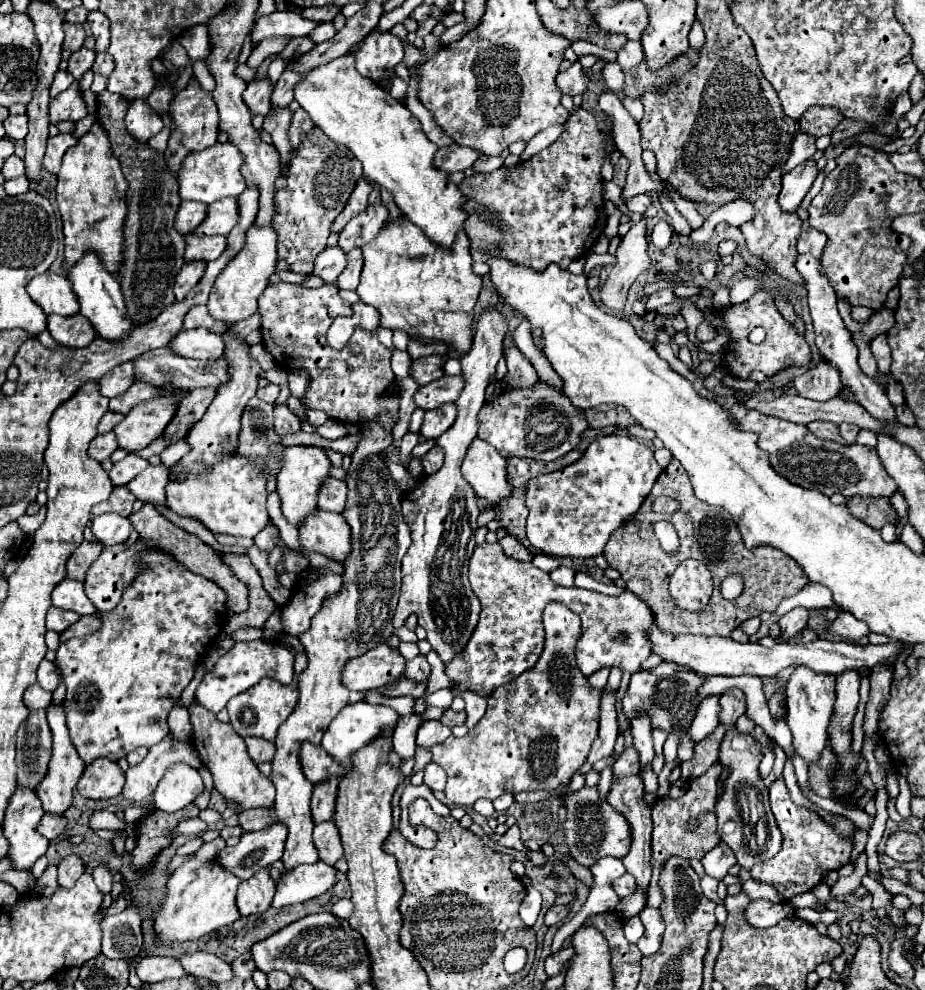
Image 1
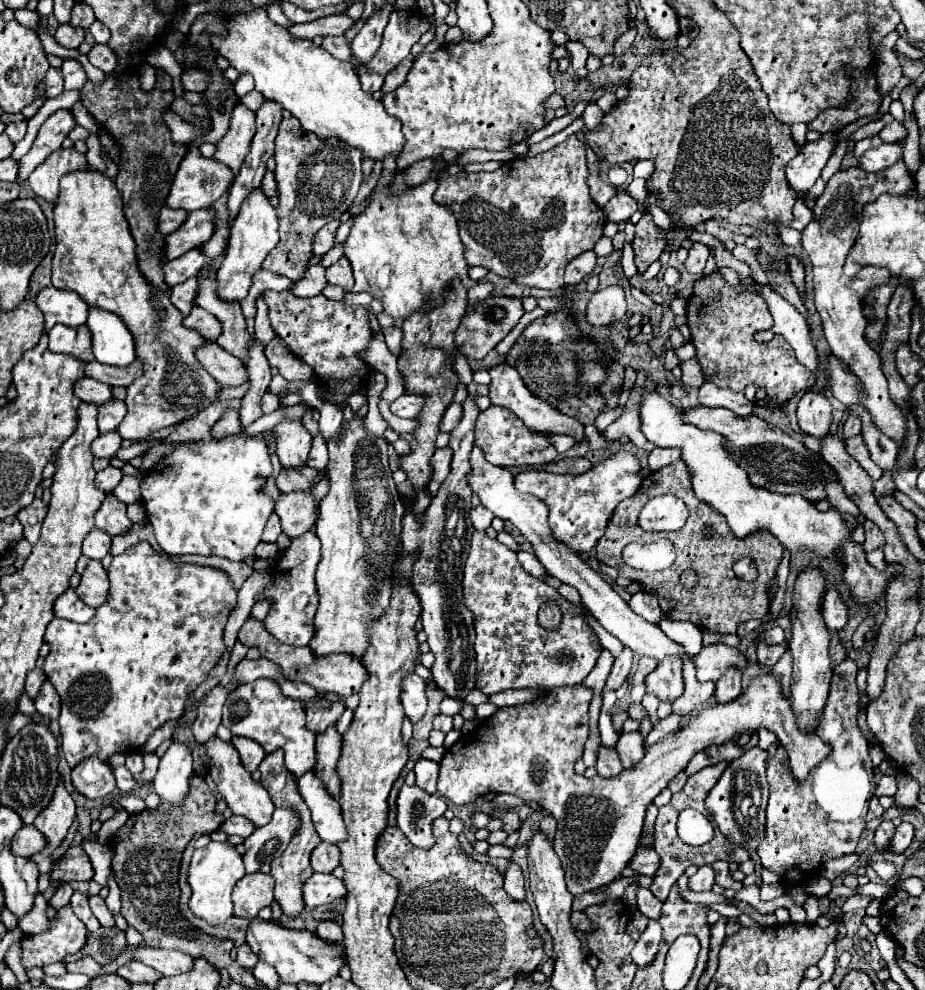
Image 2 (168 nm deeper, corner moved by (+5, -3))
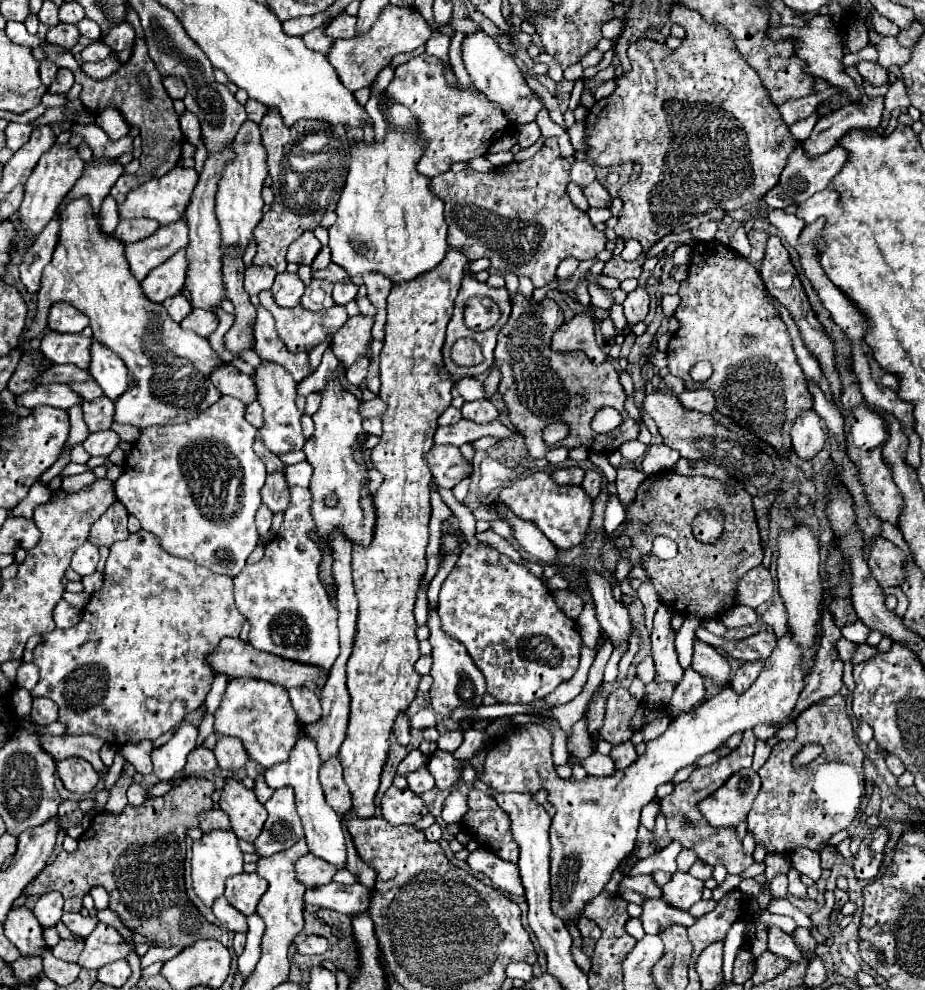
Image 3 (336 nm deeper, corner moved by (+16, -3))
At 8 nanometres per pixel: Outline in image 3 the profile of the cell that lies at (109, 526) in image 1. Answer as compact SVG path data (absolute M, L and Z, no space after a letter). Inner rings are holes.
M84 542L76 554L72 556L72 570L78 572L80 576L88 576L96 570L98 564L98 548L92 542Z

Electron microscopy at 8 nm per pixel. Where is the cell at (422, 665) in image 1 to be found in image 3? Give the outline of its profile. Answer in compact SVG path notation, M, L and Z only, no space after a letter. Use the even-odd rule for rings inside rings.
M402 712L398 716L398 720L394 722L394 736L396 736L396 742L400 746L408 746L408 742L410 742L410 722L408 722L406 712Z

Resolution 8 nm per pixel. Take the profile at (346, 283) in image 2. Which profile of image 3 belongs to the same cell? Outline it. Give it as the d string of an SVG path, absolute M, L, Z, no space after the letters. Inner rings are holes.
M330 264L330 266L324 268L324 270L316 270L316 272L314 272L314 278L318 278L318 280L328 280L328 282L348 282L348 280L350 280L348 272L344 272L344 268L340 268L338 264Z

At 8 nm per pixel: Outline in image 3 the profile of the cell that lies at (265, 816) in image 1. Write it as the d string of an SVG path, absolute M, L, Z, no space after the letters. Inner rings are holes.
M218 808L218 810L208 810L200 814L200 824L198 828L202 832L210 832L210 830L228 830L230 828L230 818Z

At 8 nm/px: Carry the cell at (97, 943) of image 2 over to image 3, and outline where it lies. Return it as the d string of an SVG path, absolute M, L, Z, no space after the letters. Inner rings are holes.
M60 940L58 946L54 946L54 956L66 962L76 962L80 952L84 948L84 942L76 942L76 940Z

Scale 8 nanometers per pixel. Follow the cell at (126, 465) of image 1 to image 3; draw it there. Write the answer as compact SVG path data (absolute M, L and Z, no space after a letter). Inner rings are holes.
M84 472L84 474L76 474L76 476L68 476L68 478L64 478L64 482L62 482L62 490L64 492L78 492L78 490L82 490L84 486L90 486L92 482L96 480L96 476L94 476L94 472Z

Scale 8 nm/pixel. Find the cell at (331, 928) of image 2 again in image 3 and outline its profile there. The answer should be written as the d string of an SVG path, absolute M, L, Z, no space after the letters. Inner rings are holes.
M310 936L296 946L296 952L298 954L324 954L326 948L328 948L328 942L322 936Z

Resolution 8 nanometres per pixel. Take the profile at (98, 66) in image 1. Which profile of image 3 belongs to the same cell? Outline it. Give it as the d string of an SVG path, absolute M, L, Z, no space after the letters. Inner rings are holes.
M98 40L98 42L94 42L94 44L90 44L90 46L86 46L86 48L82 50L82 60L84 60L84 62L98 62L98 60L108 58L110 52L112 52L112 50Z

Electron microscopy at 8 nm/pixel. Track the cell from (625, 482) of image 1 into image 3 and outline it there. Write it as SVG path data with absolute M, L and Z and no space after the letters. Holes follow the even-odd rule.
M536 472L528 476L526 480L516 482L510 488L502 488L498 498L498 504L504 504L514 512L514 516L520 516L520 520L528 520L540 528L540 532L558 548L568 550L578 546L584 540L586 528L592 518L592 500L586 496L584 488L580 486L558 486L546 472Z

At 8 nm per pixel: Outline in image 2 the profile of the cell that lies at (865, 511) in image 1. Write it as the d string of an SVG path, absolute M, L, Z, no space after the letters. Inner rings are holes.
M865 520L863 528L865 528L865 550L867 552L883 546L883 532L871 520Z

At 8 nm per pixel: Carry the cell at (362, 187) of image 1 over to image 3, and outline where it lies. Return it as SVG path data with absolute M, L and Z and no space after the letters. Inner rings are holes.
M304 232L304 236L300 236L300 240L292 242L288 246L288 254L286 254L286 262L296 262L296 264L312 264L312 260L316 258L316 254L320 252L320 242L316 240L316 236L312 232Z

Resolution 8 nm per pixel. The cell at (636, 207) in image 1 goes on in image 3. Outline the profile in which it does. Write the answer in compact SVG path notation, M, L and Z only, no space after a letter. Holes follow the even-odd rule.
M598 180L584 186L582 190L584 190L584 196L588 198L588 204L594 208L608 208L612 202L612 196L608 194L608 190Z

